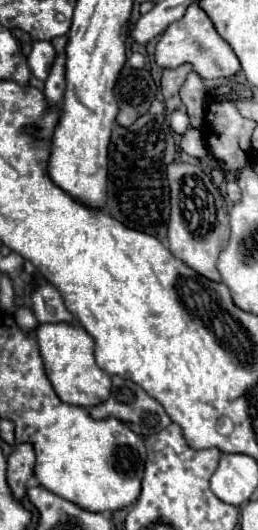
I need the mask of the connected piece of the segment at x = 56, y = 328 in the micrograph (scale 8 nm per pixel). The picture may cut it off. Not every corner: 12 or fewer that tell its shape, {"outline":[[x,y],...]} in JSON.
{"outline":[[39,325],[47,377],[61,401],[89,409],[109,397],[93,337]]}

